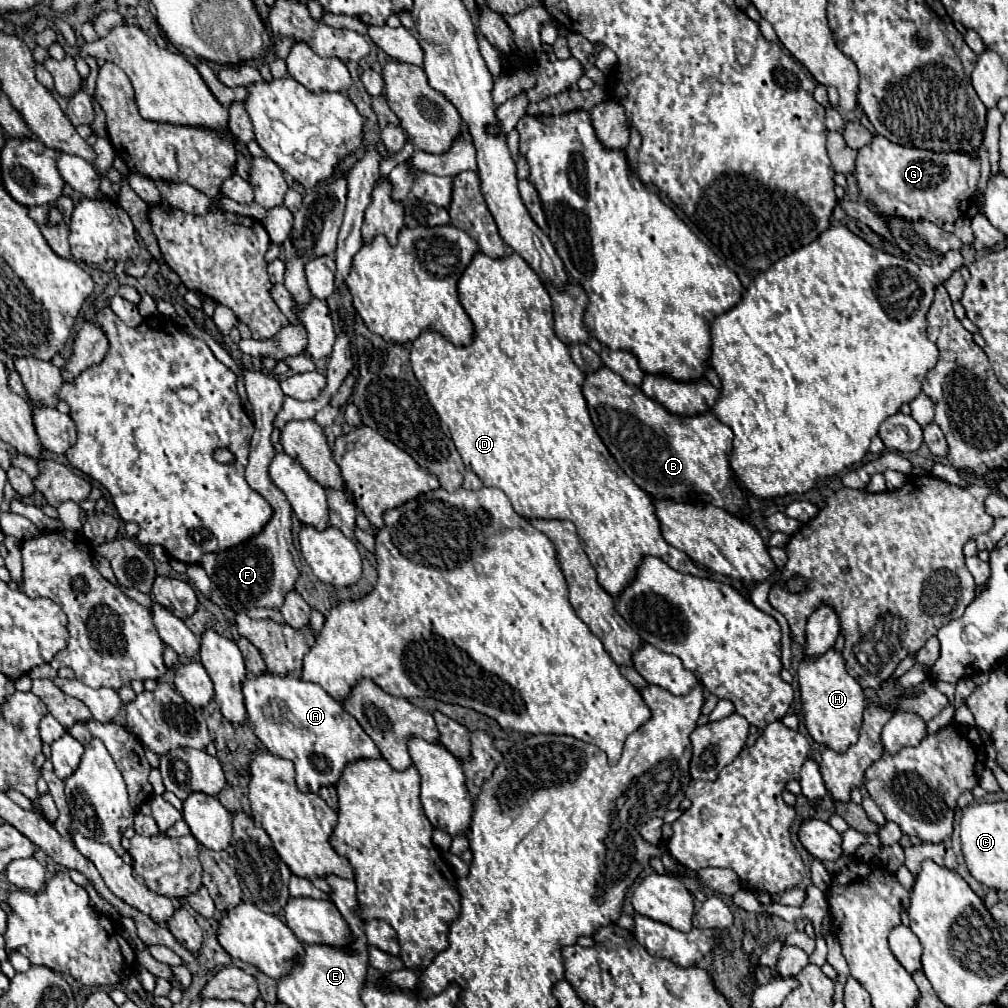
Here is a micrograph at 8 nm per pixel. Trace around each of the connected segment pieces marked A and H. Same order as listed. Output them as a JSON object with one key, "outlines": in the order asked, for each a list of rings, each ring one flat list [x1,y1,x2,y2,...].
{"outlines":[[[264,673,260,677,248,677,242,685,244,699,246,699,246,711,248,721,252,725,252,731,256,737,266,745,266,749,282,759,290,759,296,767,296,785,302,793,318,793,320,787,336,785,342,771,348,763,360,761,360,759,380,759,382,753,378,745,364,733,364,729,358,725,358,721,338,703,332,699,320,685,300,681,298,677,278,677,272,673]],[[836,649,826,651,816,661,804,659,798,667,798,683,802,697,804,725,810,737,836,753,844,753,850,745,858,741,858,731,862,725,862,711,868,707,860,683,848,675,842,655]]]}

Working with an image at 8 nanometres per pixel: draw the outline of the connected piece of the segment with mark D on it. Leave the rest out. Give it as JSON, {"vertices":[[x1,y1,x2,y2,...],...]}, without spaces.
{"vertices":[[476,253,472,263,468,265,468,269,464,271,464,275,460,277,458,281,458,293,460,293,460,303,464,307,464,311,470,315,472,323,474,323,474,341,468,345,468,347,456,347,452,345,450,341,446,341,440,333,436,331,424,331,410,347,410,363,412,363,412,369,414,369,414,375,416,379,420,381,420,385,424,387,434,411,438,413,438,417,448,425,450,429,450,435,452,435,452,441,466,465,468,471,474,471,480,481,486,485,486,487,498,487,506,493,506,497,510,499,514,511,518,515,522,515,524,519,566,519,566,521,572,521,578,529,578,535,582,539,582,545,584,545,584,551,592,563,592,567,596,569,598,573,598,583,602,585,602,589,606,593,610,593,612,597,618,597,636,577,636,569,640,567,642,559,646,555,652,555,652,557,658,557,662,559,664,563,668,563,672,569,680,571,680,573,690,573,696,565,692,563,692,559,678,551,676,547,668,545,662,537,662,531,660,531,660,521,656,517,656,509,654,509,654,503,652,503,652,497,646,495,616,463,609,451,606,451,604,443,600,441,594,425,592,425,592,419,588,415,588,407,586,407,586,399,582,395,582,383,584,383,584,373,574,365,572,357,570,357,570,351,568,347,556,337,554,333,554,319,552,319,552,301,550,301,550,295,546,291,546,287,542,285,542,281,538,279,538,275,528,267,528,263,518,255,518,253,512,253,504,259,492,259,484,253]]}

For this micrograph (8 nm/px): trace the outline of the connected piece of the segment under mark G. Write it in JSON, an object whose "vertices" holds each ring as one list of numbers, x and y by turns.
{"vertices":[[876,135,870,145,862,147,854,169,856,185,862,197,886,217,902,217,906,221,932,221,936,225,954,223,964,217,976,195,980,177,980,159,962,153,932,153,914,147,890,143]]}

